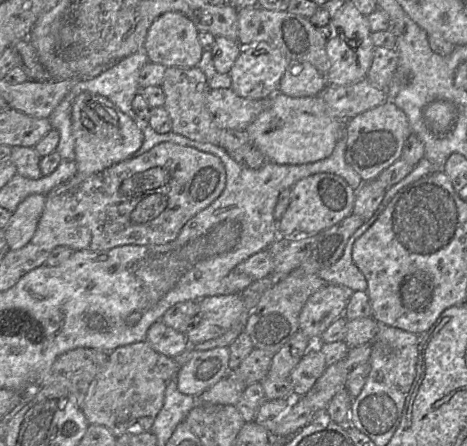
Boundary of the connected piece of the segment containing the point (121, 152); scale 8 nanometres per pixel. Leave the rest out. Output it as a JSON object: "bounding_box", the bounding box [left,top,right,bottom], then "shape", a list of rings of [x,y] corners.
{"bounding_box":[65,92,144,190],"shape":[[[82,92],[73,101],[72,129],[75,141],[77,173],[65,183],[68,190],[78,188],[87,177],[133,157],[134,153],[142,146],[144,140],[142,131],[128,115],[124,114],[106,97],[89,92]]]}

